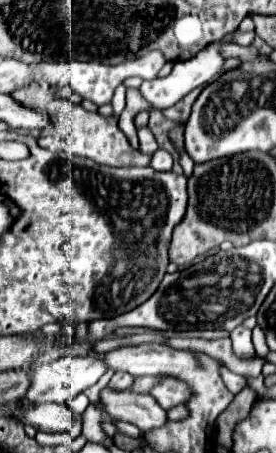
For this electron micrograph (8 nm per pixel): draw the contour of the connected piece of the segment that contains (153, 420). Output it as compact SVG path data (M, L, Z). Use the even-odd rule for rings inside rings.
M106 387L100 393L100 399L112 417L136 425L142 433L154 431L168 423L166 411L152 395L134 397L130 391L112 391Z

